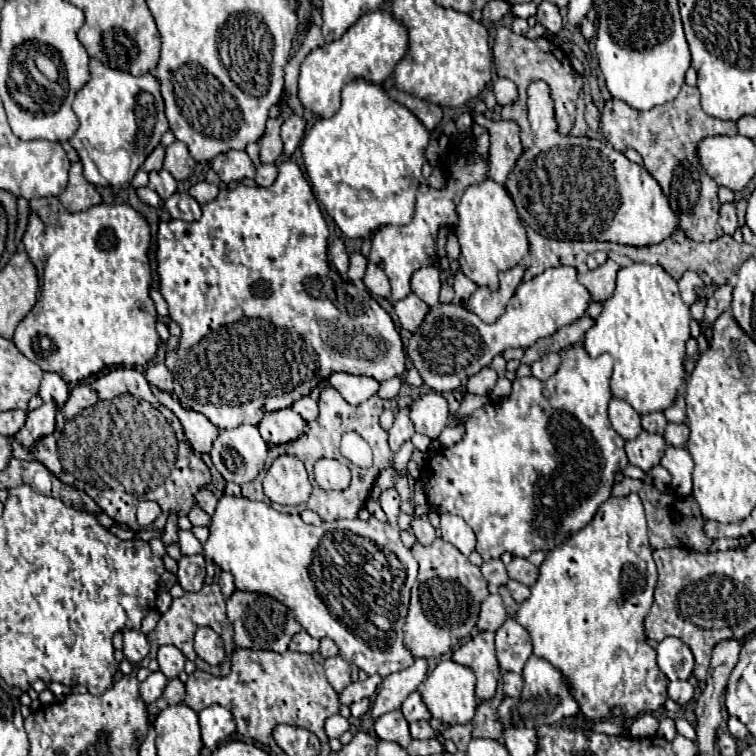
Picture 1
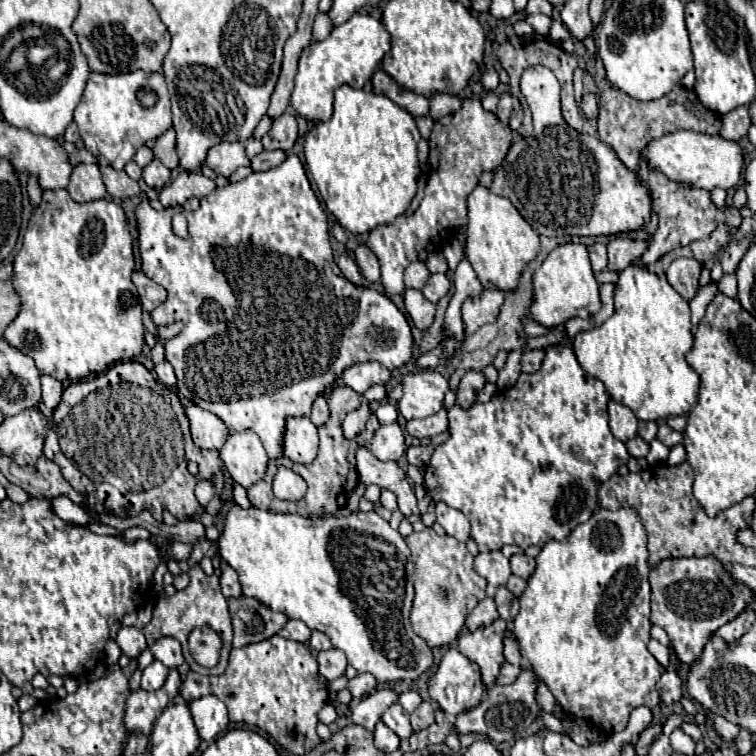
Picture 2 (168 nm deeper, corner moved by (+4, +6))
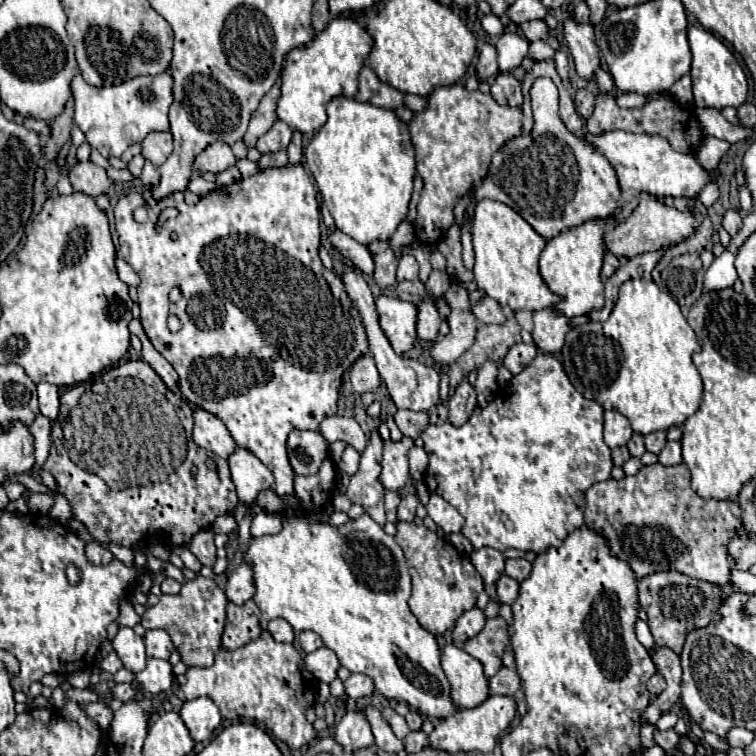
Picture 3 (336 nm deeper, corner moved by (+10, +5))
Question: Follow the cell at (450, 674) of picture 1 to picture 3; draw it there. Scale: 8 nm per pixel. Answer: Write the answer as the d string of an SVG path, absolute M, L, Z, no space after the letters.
M454 643L442 649L442 667L452 685L452 699L460 709L478 707L490 695L482 663Z

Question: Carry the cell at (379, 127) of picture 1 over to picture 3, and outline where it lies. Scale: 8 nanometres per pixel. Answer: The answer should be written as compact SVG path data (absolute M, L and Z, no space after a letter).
M334 97L328 107L328 121L308 143L304 157L316 179L320 195L328 205L330 215L340 231L350 235L362 245L372 241L388 241L396 227L406 219L412 189L414 189L414 149L410 147L410 135L406 135L406 125L396 117L394 111L374 107L370 103L358 103L348 97Z

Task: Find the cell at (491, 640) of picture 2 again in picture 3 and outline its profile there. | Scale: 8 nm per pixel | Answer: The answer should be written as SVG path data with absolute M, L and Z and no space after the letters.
M502 617L486 621L484 629L470 641L464 643L464 651L474 655L484 665L484 675L492 677L502 667L502 653L510 643L508 623Z

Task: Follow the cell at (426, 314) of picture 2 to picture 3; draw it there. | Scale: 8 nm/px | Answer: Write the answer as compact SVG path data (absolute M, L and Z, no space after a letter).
M424 299L418 303L418 339L434 341L440 329L440 315L430 299Z

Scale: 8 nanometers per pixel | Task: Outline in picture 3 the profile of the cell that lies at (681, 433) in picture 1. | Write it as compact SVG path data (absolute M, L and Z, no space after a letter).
M654 431L654 433L648 433L646 437L644 437L644 445L646 445L646 449L648 451L652 451L652 453L660 453L660 449L664 447L664 443L666 443L666 433L664 431Z

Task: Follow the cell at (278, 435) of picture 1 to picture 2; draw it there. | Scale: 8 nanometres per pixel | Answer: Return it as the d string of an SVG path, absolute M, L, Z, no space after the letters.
M308 416L286 418L282 450L284 456L300 464L310 464L316 458L318 434L316 434L316 426Z

